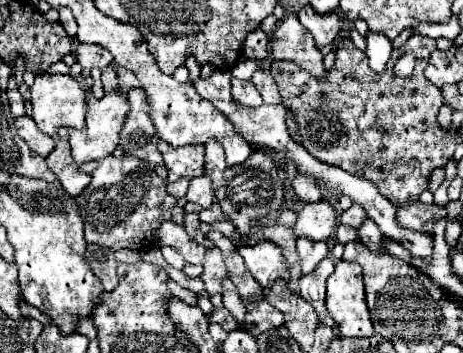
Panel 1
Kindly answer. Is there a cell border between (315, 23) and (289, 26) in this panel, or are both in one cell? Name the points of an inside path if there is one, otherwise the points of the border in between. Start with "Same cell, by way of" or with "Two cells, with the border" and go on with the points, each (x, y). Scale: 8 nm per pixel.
Two cells, with the border (296, 13), (299, 22), (301, 22), (301, 24), (312, 34), (312, 37), (315, 41), (315, 46), (317, 46), (317, 48), (320, 49)

